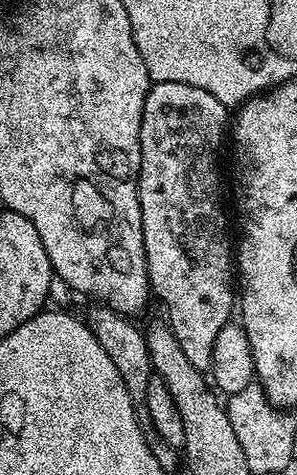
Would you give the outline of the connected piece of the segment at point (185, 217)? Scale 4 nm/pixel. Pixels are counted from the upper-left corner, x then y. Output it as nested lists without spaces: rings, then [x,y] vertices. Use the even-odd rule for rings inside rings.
[[[180,81],[151,82],[150,91],[144,101],[142,114],[142,128],[140,129],[140,173],[138,174],[138,200],[142,214],[142,236],[144,237],[144,253],[146,254],[146,268],[150,278],[150,289],[155,296],[162,298],[166,311],[170,314],[168,326],[174,330],[176,341],[180,341],[180,349],[195,361],[209,361],[212,349],[216,345],[216,333],[224,329],[226,323],[231,322],[236,311],[236,259],[232,254],[232,235],[226,232],[226,211],[222,208],[222,171],[218,168],[218,150],[222,147],[222,134],[228,131],[228,108],[212,93],[204,89],[196,89],[196,85],[180,85]]]

